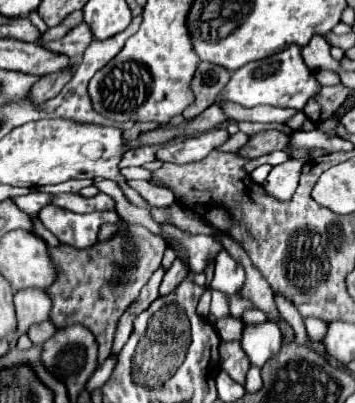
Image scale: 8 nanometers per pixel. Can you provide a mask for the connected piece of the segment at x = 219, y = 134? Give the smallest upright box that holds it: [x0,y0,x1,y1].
[156,129,230,163]

